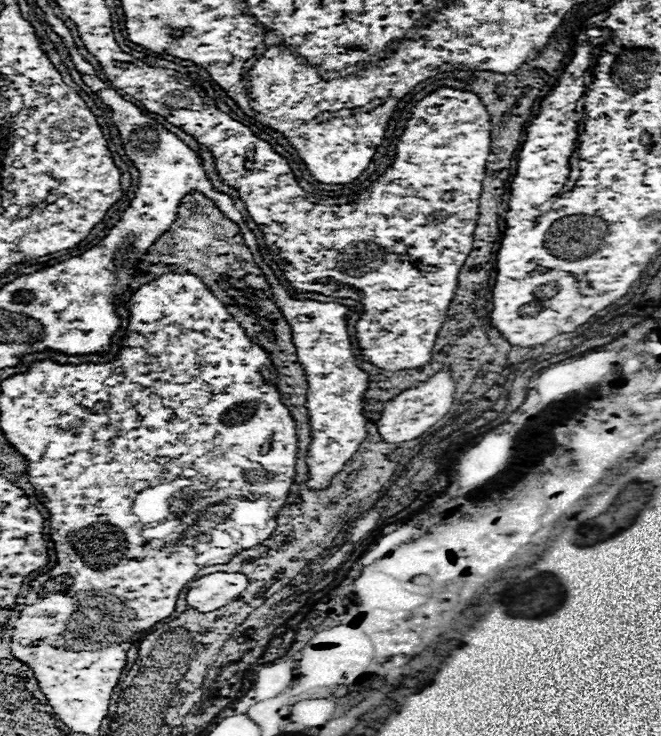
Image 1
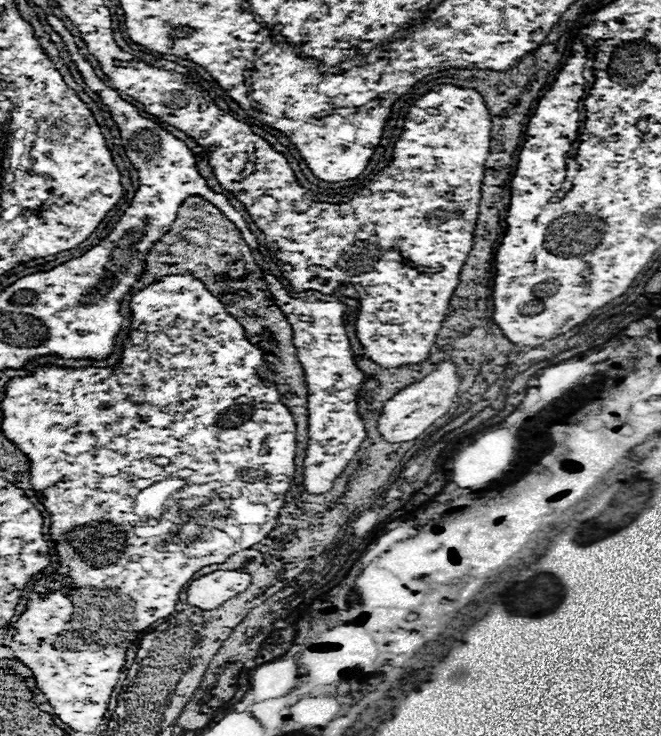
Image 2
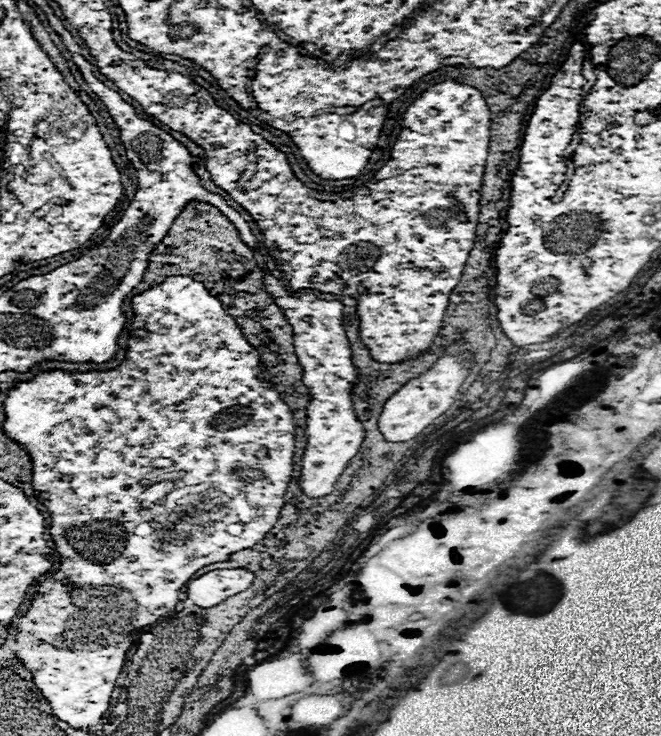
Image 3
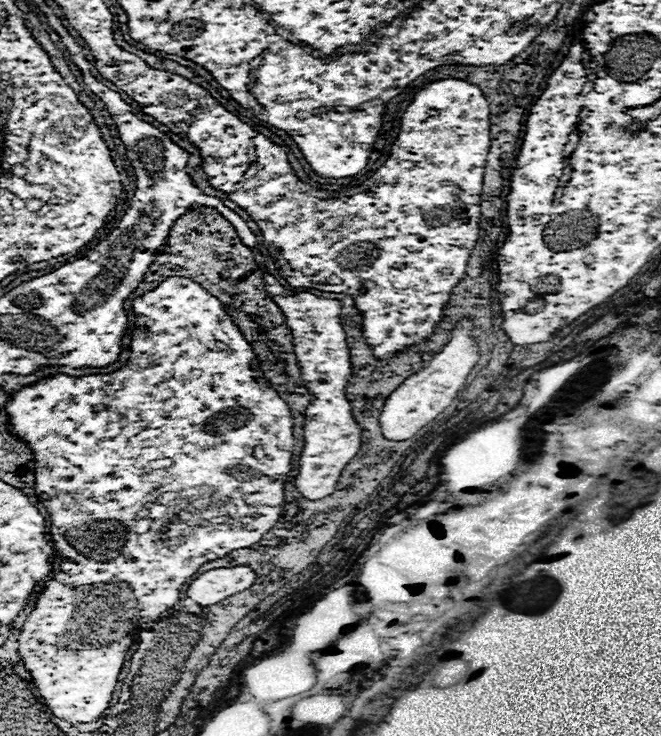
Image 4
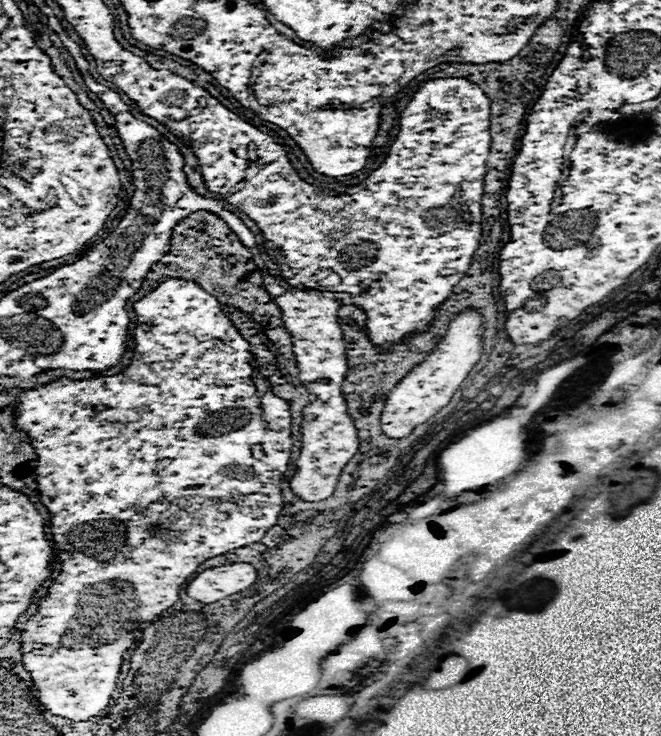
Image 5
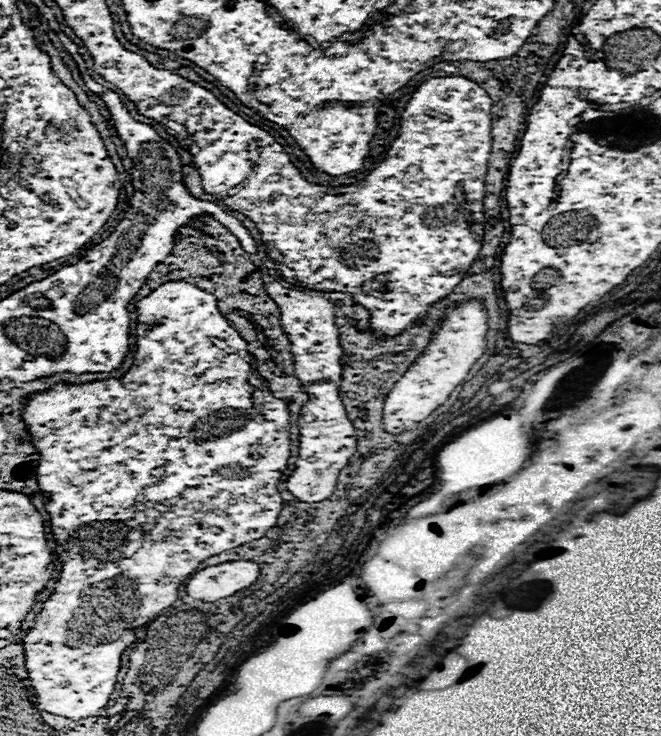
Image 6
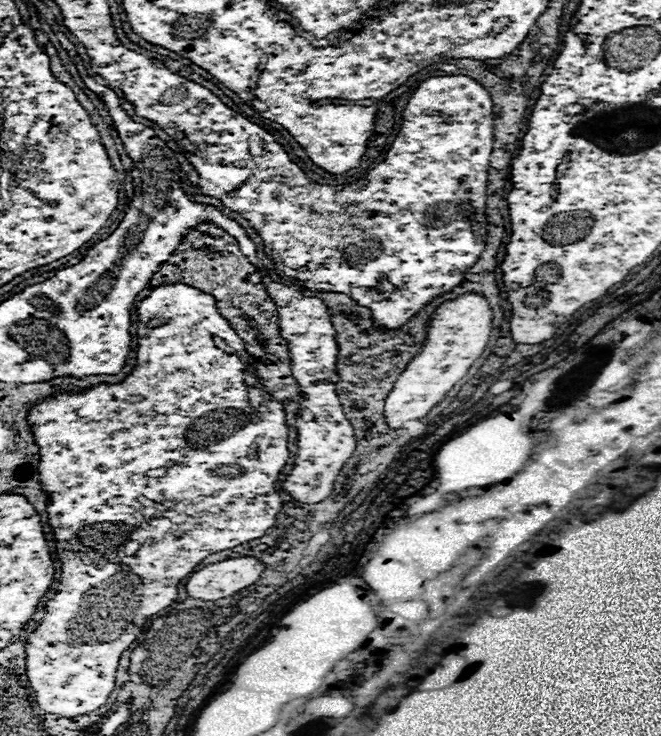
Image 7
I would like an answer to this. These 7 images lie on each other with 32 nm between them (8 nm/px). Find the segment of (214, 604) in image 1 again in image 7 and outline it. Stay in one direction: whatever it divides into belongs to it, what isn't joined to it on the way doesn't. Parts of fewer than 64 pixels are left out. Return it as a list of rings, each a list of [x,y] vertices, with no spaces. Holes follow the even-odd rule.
[[[230,558],[194,572],[186,582],[186,590],[192,598],[214,602],[248,588],[262,576],[262,572],[264,564],[254,558]]]

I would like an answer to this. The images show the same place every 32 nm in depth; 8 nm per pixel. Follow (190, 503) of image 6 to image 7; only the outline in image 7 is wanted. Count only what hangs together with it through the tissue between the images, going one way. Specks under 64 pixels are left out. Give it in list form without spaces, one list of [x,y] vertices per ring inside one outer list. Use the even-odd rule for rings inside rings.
[[[188,284],[158,286],[156,290],[152,290],[150,296],[138,302],[138,320],[144,324],[154,322],[154,330],[142,330],[142,334],[138,336],[140,342],[136,350],[136,366],[122,382],[94,384],[82,392],[62,392],[58,396],[48,396],[30,408],[26,418],[28,424],[32,426],[34,444],[38,446],[40,452],[38,480],[42,484],[42,490],[50,498],[50,504],[46,504],[46,512],[50,518],[52,534],[56,536],[54,538],[56,552],[62,562],[62,574],[58,580],[56,596],[52,596],[44,604],[42,620],[36,622],[36,628],[26,638],[26,674],[36,692],[38,706],[50,714],[58,714],[64,718],[84,716],[102,708],[108,702],[110,692],[114,690],[114,678],[122,652],[136,640],[136,634],[140,634],[140,626],[144,626],[160,610],[164,610],[178,598],[176,588],[180,580],[186,578],[190,572],[194,572],[194,568],[206,556],[260,538],[268,528],[274,526],[276,514],[282,508],[280,494],[274,488],[274,484],[278,482],[278,476],[286,466],[286,460],[290,458],[284,404],[278,402],[274,396],[270,396],[264,388],[246,384],[246,378],[254,376],[252,356],[244,350],[242,338],[230,328],[228,320],[218,312],[216,300],[210,294],[204,294]],[[158,468],[170,468],[170,470],[164,470],[162,476],[154,476],[152,470]]]

